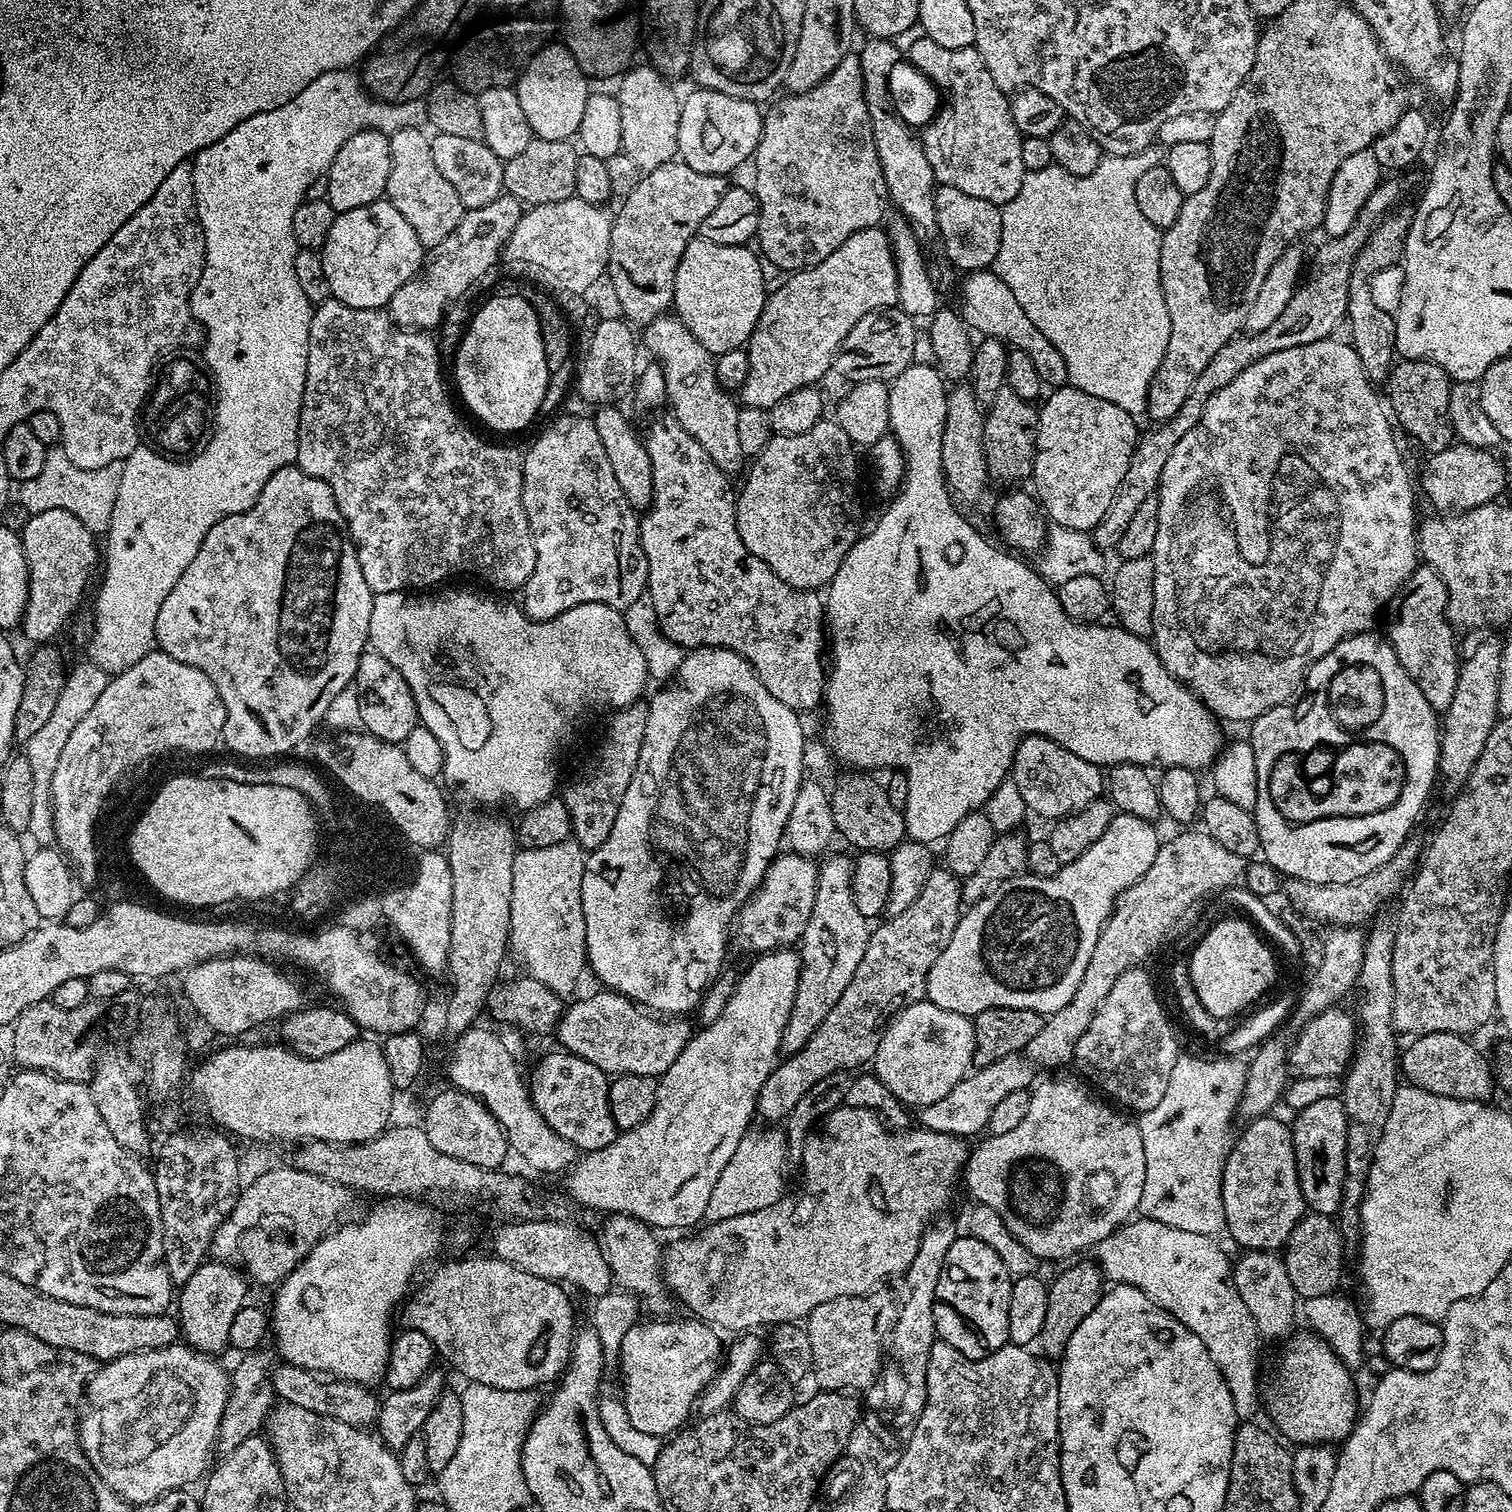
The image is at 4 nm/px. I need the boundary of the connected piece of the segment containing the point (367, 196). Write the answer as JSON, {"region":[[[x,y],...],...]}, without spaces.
{"region":[[[363,128],[358,134],[346,138],[346,142],[342,142],[342,150],[338,150],[327,171],[327,200],[332,203],[334,210],[339,214],[381,199],[388,190],[391,157],[390,136],[387,132],[379,132],[376,128]]]}

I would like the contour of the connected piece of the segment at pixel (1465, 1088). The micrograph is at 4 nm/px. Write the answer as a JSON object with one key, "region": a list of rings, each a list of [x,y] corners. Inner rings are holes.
{"region":[[[1431,1032],[1417,1036],[1408,1049],[1398,1056],[1398,1068],[1409,1085],[1421,1088],[1424,1092],[1449,1096],[1455,1100],[1491,1101],[1494,1092],[1494,1068],[1472,1044],[1466,1044],[1461,1033]],[[1489,1064],[1489,1065],[1488,1065]]]}

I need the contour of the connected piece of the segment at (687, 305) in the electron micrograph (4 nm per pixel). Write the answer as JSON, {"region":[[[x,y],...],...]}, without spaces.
{"region":[[[694,238],[678,262],[672,299],[675,315],[713,357],[744,348],[764,309],[766,287],[760,269],[762,260],[750,249],[743,244],[719,244]]]}

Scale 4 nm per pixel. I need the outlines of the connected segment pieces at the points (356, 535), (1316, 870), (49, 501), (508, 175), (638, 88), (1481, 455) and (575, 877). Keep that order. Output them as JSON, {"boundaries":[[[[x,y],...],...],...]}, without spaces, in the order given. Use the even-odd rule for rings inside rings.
{"boundaries":[[[[331,298],[315,305],[306,354],[306,382],[300,406],[295,467],[330,486],[334,502],[338,504],[338,510],[344,519],[347,535],[356,546],[358,562],[362,566],[362,578],[366,578],[366,586],[370,586],[374,594],[402,592],[405,589],[431,589],[432,540],[440,542],[440,574],[451,574],[453,578],[458,578],[460,574],[474,574],[496,588],[523,589],[530,574],[534,574],[536,555],[526,510],[522,506],[524,458],[521,449],[511,448],[508,444],[491,444],[488,440],[480,441],[466,425],[460,424],[451,402],[448,401],[444,380],[440,377],[440,356],[436,353],[436,344],[428,336],[431,335],[427,331],[402,328],[395,324],[384,308],[355,308]]],[[[1392,804],[1388,812],[1362,820],[1332,820],[1320,824],[1292,824],[1304,840],[1260,840],[1260,852],[1277,872],[1306,882],[1333,884],[1369,876],[1398,852],[1409,839],[1412,823],[1421,813],[1414,806]]],[[[49,447],[38,476],[19,485],[20,504],[28,514],[46,510],[66,510],[83,522],[89,532],[107,533],[109,525],[112,524],[112,511],[118,498],[118,482],[122,482],[123,469],[124,461],[119,460],[110,462],[110,466],[98,470],[82,470],[74,466],[74,462],[70,462],[63,447]]],[[[534,138],[522,154],[504,161],[504,192],[515,197],[521,205],[557,204],[576,195],[574,174],[578,167],[578,148],[566,140]]],[[[651,66],[629,67],[619,80],[620,89],[615,89],[614,95],[620,104],[622,150],[630,154],[644,172],[677,159],[681,101],[676,100],[675,90],[668,85],[671,83]]],[[[1463,442],[1431,453],[1424,464],[1420,484],[1424,487],[1425,498],[1436,507],[1433,509],[1463,510],[1493,503],[1504,488],[1504,468],[1492,455],[1487,448],[1476,448]]],[[[565,842],[541,848],[526,848],[516,853],[512,871],[512,901],[510,902],[510,944],[528,967],[527,975],[542,982],[550,990],[561,994],[572,992],[580,975],[586,972],[586,922],[582,914],[582,878],[584,877],[585,853],[579,844]]]]}

